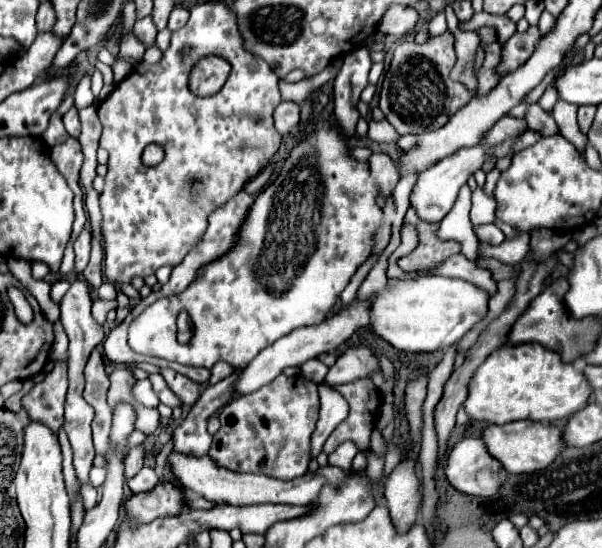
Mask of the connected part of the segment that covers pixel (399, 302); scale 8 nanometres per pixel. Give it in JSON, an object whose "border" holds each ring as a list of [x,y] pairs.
{"border":[[[418,277],[412,281],[388,281],[386,289],[374,295],[374,331],[400,351],[430,353],[456,345],[488,313],[488,291],[462,279]]]}

